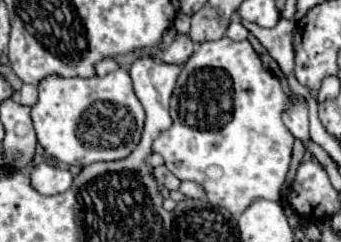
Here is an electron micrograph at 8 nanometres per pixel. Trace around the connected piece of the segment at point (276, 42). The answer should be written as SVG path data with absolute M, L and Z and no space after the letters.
M240 19L240 23L266 47L266 51L270 53L270 57L280 65L282 73L286 75L288 83L290 83L290 89L304 97L304 99L310 99L310 89L300 85L294 77L294 47L292 47L292 33L294 33L294 25L286 19L280 19L280 23L272 29L264 29L264 27L258 27L246 19Z

